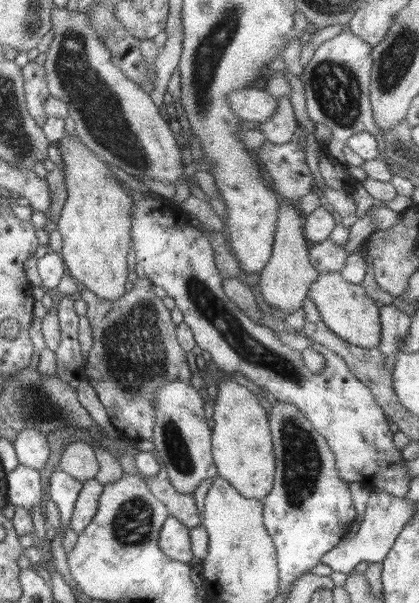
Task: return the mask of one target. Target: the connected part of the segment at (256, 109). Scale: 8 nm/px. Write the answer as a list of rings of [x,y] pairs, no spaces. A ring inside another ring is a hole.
[[[260,87],[228,93],[230,109],[244,120],[265,122],[274,112],[278,99]]]

